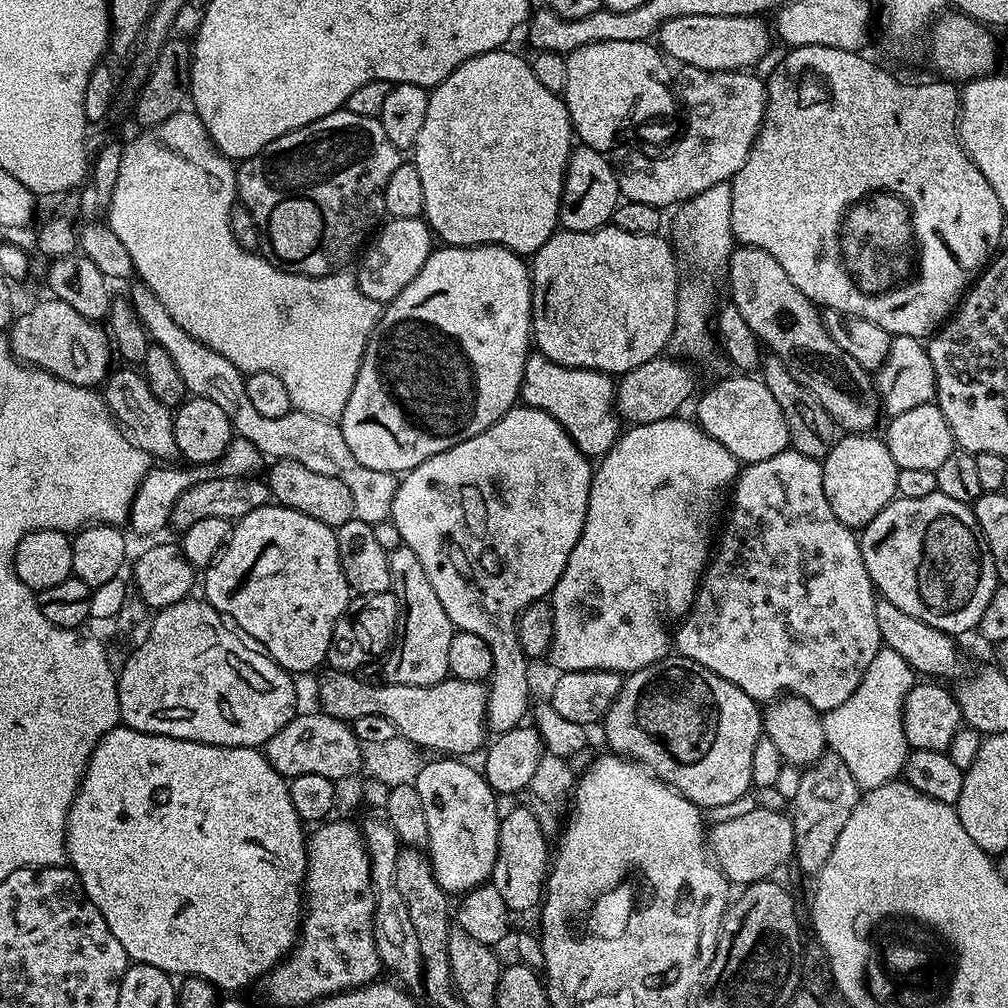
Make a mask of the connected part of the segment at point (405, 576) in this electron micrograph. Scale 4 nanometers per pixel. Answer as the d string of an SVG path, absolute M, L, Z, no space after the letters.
M399 547L388 553L390 562L391 593L398 602L398 622L396 623L396 639L383 657L383 679L389 684L402 686L434 686L438 682L449 679L448 663L450 662L450 638L454 631L446 610L442 610L442 602L438 594L434 594L434 586L430 586L430 578L426 578L426 569L418 562L418 554L406 547Z

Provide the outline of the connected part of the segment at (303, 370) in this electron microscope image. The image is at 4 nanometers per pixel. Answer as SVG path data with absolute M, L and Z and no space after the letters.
M195 111L176 112L166 122L139 134L124 144L118 182L106 204L106 223L118 234L118 242L126 246L139 281L166 306L170 318L186 334L234 362L239 372L274 374L290 390L295 411L339 421L346 402L350 402L364 351L384 312L384 304L366 298L351 271L341 270L331 276L303 276L272 264L256 252L242 250L234 242L234 234L230 234L230 210L238 200L236 168L214 146Z

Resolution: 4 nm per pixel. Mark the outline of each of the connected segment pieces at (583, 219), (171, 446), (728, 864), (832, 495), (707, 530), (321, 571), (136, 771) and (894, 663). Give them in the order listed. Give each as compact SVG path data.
M576 146L572 149L572 157L568 159L568 169L564 175L564 189L560 199L560 223L561 229L570 232L593 232L605 227L611 221L614 210L622 202L618 178L613 161L608 161L609 157L603 152L593 148Z
M117 367L102 385L102 395L106 406L112 411L112 416L116 419L117 425L122 429L124 435L139 446L147 456L160 462L171 461L168 459L177 455L174 426L172 425L173 409L158 402L158 398L154 398L150 386L135 367L120 367L122 368Z
M752 808L737 816L728 816L711 825L706 836L710 855L733 885L747 886L767 880L784 863L793 859L796 851L796 835L789 813L775 812L772 808Z
M844 434L824 461L822 486L834 518L853 530L863 530L890 501L897 499L896 479L900 473L890 450L876 434Z
M679 415L671 416L658 422L631 425L621 431L611 450L599 457L592 473L590 498L586 510L586 522L574 550L570 554L570 562L566 570L562 570L562 578L551 590L550 603L552 605L552 644L548 647L547 659L552 659L557 673L585 672L586 670L606 670L627 674L637 672L639 668L650 666L654 662L664 659L670 652L670 628L668 620L679 622L687 616L696 601L696 592L700 589L700 581L704 578L704 569L707 568L710 553L714 548L712 531L716 528L716 519L726 508L726 497L735 485L738 475L738 461L722 442L714 442L710 434L706 434L696 423L695 419L680 420Z
M275 502L250 510L250 514L232 524L228 543L203 569L202 588L203 584L203 599L231 621L249 641L267 652L274 663L293 674L312 672L327 661L336 623L347 610L350 599L346 574L342 574L338 558L336 529L326 526L326 522L318 522L318 518L310 518L310 514L284 508Z
M117 726L111 728L107 734L98 742L98 746L90 754L90 762L84 771L84 777L80 779L80 788L76 791L74 802L68 811L68 825L66 826L66 838L64 845L68 851L66 860L70 865L76 877L80 880L80 885L84 887L84 892L90 898L90 902L94 902L94 906L98 906L98 914L102 914L102 918L106 918L106 926L110 926L110 934L114 934L114 938L118 938L118 942L122 942L122 950L126 950L129 961L137 964L149 964L150 966L158 966L158 970L167 972L173 978L187 978L189 976L197 976L203 980L208 980L221 993L236 994L239 988L248 988L252 983L259 981L268 975L285 956L292 950L293 944L298 939L300 925L302 922L302 885L304 883L304 871L308 868L308 846L306 843L305 825L300 819L298 810L294 810L294 802L290 802L290 790L288 789L288 780L278 774L268 761L260 748L223 748L222 746L214 746L213 744L199 744L193 740L179 740L178 738L170 738L169 736L151 736L149 732L139 732L127 726Z
M881 647L880 652L874 656L874 662L866 666L866 674L862 682L858 682L858 690L842 702L842 706L836 706L834 710L823 713L824 721L822 730L826 730L826 742L828 748L846 762L846 767L850 769L857 788L864 792L874 790L883 784L897 779L903 773L904 763L910 751L906 730L904 729L904 716L901 711L906 702L906 694L910 694L913 684L917 683L917 673L906 662L906 658L901 658L899 654L894 654L894 650Z

